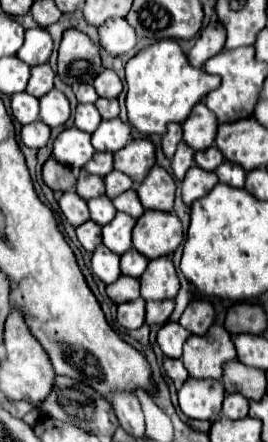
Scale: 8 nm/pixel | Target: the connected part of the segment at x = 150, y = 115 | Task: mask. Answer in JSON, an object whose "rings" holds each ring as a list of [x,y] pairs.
{"rings":[[[158,41],[138,51],[126,63],[126,83],[128,121],[144,135],[164,135],[168,123],[182,123],[190,115],[192,107],[220,85],[220,77],[190,67],[186,55],[176,41]]]}

